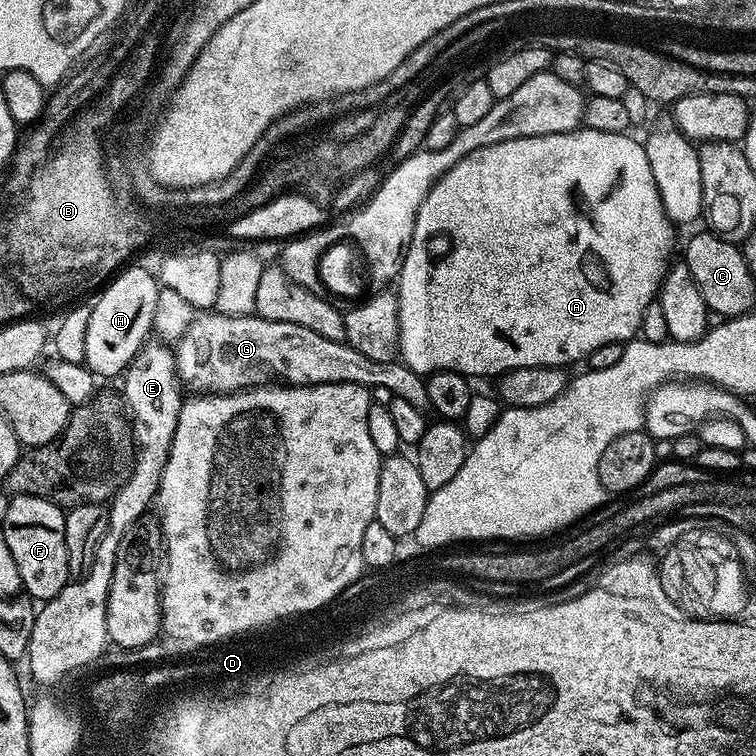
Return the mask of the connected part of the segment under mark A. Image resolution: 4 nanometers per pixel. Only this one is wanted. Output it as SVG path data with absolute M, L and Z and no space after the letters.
M587 126L575 128L572 132L559 132L558 134L546 134L545 136L531 136L530 138L514 138L506 142L498 142L494 146L482 146L478 150L474 150L470 154L466 154L466 158L462 158L452 169L446 173L443 178L433 184L432 189L426 194L426 198L422 202L422 206L416 215L414 222L414 234L412 241L408 247L408 253L404 259L404 265L398 277L398 299L400 302L400 351L399 359L403 361L406 367L417 372L420 376L427 377L433 372L456 372L459 376L475 378L475 376L493 376L499 378L505 372L514 370L515 368L529 368L530 366L569 366L575 360L580 362L587 361L588 356L594 350L598 350L598 346L606 346L606 342L618 342L624 344L633 339L637 335L636 332L640 328L640 323L644 320L644 311L648 307L653 307L654 301L657 299L660 284L664 280L664 274L670 266L668 255L672 252L672 231L674 225L669 220L662 200L658 194L658 186L654 182L654 174L650 174L650 158L646 158L646 150L643 143L639 139L635 140L632 134L623 132L622 134L606 134L603 130L594 130Z

